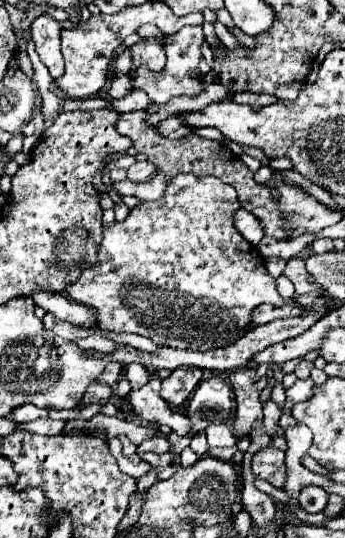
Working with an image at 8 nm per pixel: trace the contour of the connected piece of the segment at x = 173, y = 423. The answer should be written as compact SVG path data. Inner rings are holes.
M153 375L153 379L137 389L131 391L127 395L127 403L131 405L131 411L143 419L145 423L159 423L159 425L167 425L171 427L177 435L197 435L191 429L191 423L185 415L177 415L159 395L161 389L161 379L157 375Z

